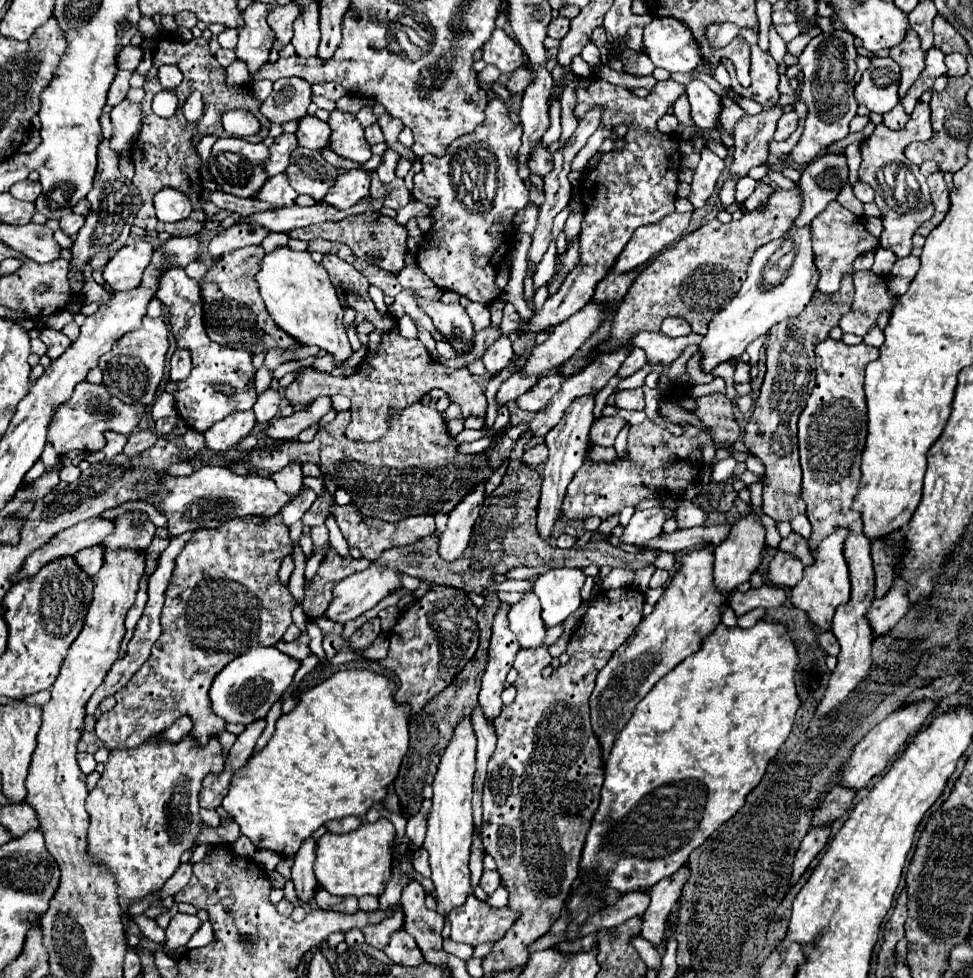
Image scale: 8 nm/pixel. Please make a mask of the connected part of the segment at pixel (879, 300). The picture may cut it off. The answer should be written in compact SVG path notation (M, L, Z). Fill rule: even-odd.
M870 270L854 272L854 302L848 314L840 318L842 332L852 332L864 336L872 326L876 326L876 318L880 310L894 308L898 296L894 296L886 288L886 280Z

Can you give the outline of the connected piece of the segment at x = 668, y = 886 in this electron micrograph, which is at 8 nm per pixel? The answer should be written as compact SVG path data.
M688 866L680 868L680 872L668 876L668 880L660 880L660 884L652 886L646 890L650 896L650 906L644 912L644 922L642 922L642 936L658 948L664 940L664 928L666 928L666 918L672 912L682 886L688 880Z

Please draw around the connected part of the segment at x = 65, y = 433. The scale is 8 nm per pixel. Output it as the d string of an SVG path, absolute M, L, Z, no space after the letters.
M106 398L106 408L74 408L74 402L68 400L60 404L60 408L56 408L52 416L52 424L48 424L48 442L54 446L54 450L60 456L68 454L70 450L96 452L106 446L104 432L108 430L130 436L136 430L144 410L146 410L144 404L132 406L132 404L124 404L120 398Z

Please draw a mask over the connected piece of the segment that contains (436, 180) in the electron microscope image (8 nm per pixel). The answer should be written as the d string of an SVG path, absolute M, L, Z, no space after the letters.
M490 100L484 124L472 140L454 142L444 156L422 156L422 172L414 176L412 198L432 208L434 224L416 254L418 266L436 286L472 302L490 304L500 296L496 276L514 240L514 214L528 204L528 188L518 176L516 152L522 128L508 118L502 100Z

